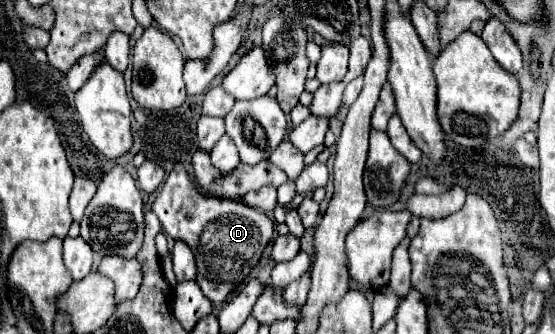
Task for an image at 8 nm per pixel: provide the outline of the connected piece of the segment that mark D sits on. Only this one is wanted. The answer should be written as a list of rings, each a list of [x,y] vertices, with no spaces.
[[[176,164],[174,170],[170,172],[168,180],[164,182],[156,202],[152,204],[152,210],[156,212],[156,216],[162,222],[164,232],[174,238],[174,240],[184,240],[196,258],[196,266],[198,266],[198,274],[196,274],[196,282],[200,284],[204,296],[208,296],[214,304],[224,302],[242,282],[244,278],[250,274],[250,270],[258,264],[264,248],[270,244],[272,236],[274,236],[274,222],[268,214],[256,210],[256,208],[246,208],[244,204],[230,200],[230,198],[218,198],[218,196],[204,196],[200,194],[194,184],[188,178],[188,172],[184,170],[182,164]]]

